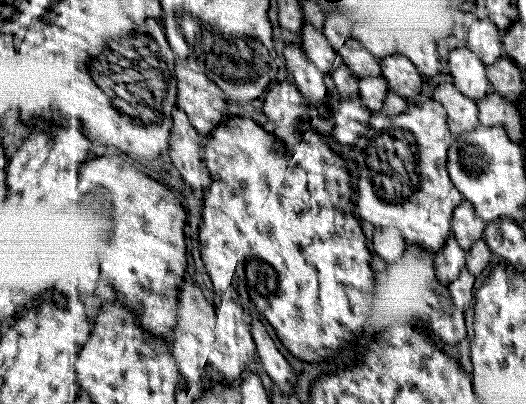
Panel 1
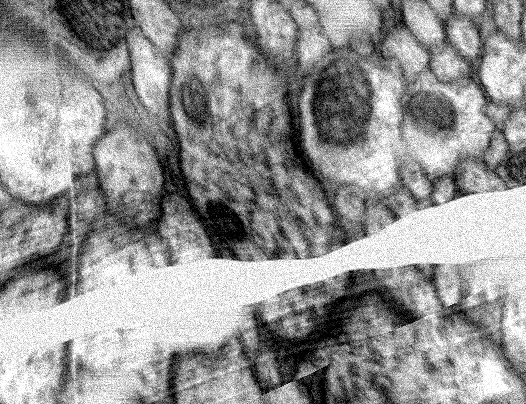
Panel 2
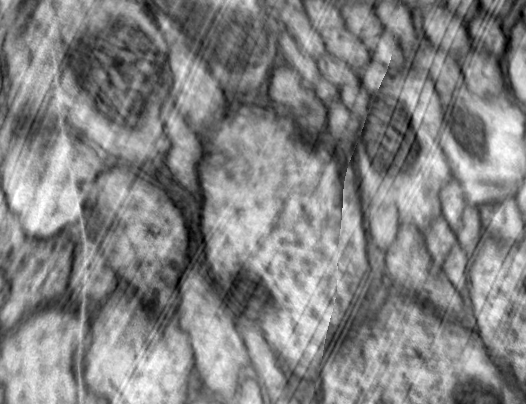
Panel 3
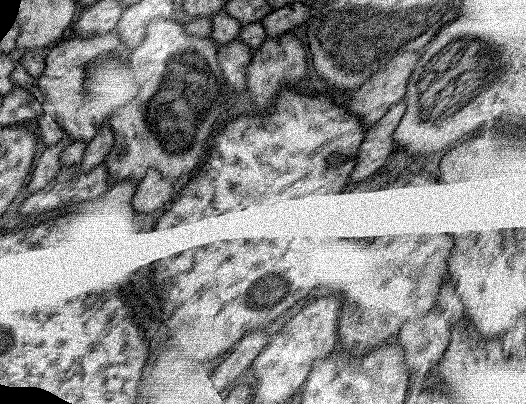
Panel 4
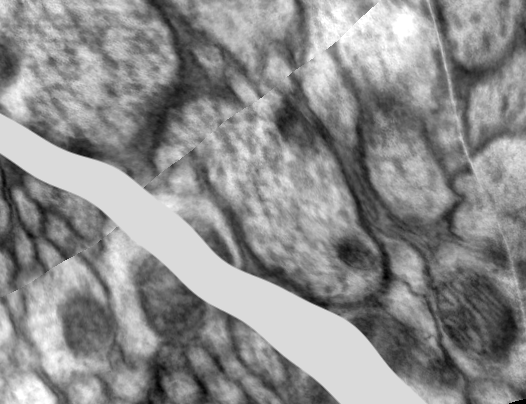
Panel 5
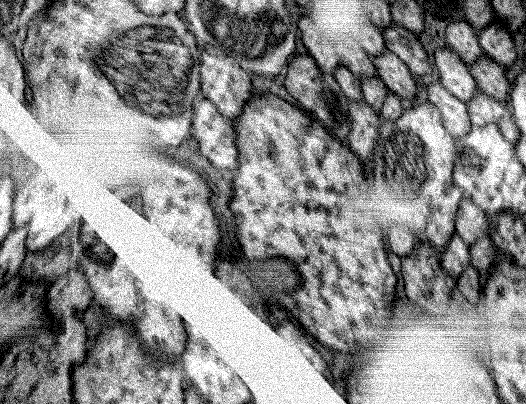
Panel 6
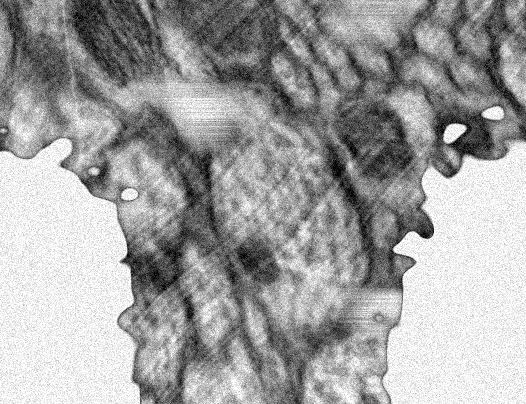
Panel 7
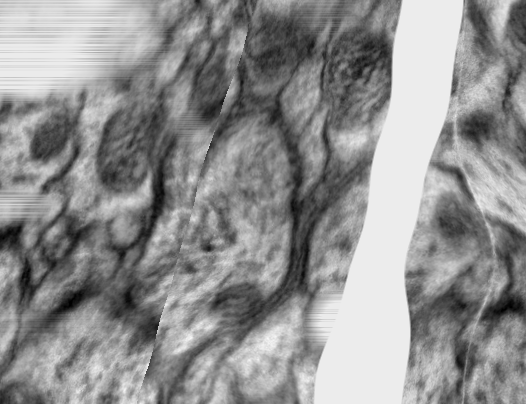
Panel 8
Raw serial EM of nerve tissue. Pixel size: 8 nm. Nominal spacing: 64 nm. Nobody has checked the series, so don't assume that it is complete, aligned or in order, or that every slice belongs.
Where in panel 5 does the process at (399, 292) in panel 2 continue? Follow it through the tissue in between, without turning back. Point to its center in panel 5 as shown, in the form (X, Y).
(75, 204)

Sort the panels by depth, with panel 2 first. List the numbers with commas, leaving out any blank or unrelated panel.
2, 5, 7, 4, 3, 8, 1, 6

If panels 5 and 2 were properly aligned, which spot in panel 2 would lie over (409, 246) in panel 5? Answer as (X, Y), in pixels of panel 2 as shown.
(145, 108)

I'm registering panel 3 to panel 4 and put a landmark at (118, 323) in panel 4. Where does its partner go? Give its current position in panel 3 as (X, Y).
(354, 344)

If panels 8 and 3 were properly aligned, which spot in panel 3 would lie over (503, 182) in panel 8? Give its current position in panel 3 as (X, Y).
(40, 193)

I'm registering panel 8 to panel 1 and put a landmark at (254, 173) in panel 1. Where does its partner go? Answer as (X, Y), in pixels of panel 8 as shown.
(237, 185)

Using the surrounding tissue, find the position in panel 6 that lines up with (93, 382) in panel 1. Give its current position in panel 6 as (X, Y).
(91, 395)

